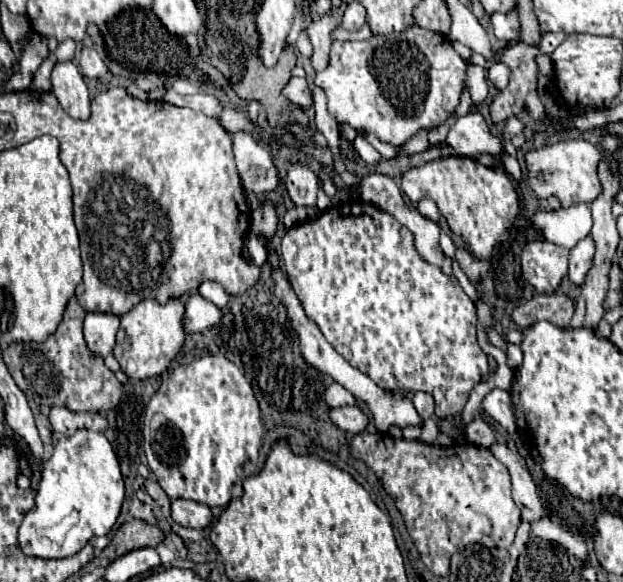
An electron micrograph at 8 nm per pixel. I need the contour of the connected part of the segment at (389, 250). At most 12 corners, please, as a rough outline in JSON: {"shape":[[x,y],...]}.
{"shape":[[371,203],[283,235],[305,315],[439,419],[489,373],[473,299]]}

